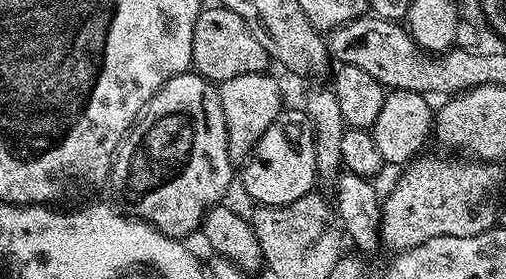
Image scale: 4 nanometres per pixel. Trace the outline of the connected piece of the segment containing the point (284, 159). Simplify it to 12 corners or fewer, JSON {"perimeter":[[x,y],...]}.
{"perimeter":[[284,109],[242,163],[243,190],[284,206],[316,189],[313,128]]}

